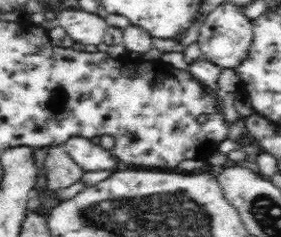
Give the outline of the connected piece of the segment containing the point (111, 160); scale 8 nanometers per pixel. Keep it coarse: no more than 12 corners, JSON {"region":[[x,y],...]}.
{"region":[[71,137],[62,147],[86,171],[117,170],[113,151]]}

